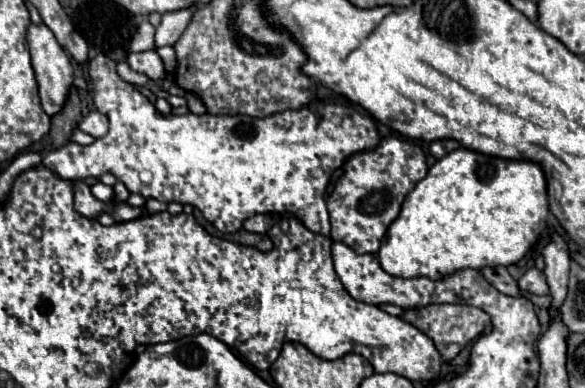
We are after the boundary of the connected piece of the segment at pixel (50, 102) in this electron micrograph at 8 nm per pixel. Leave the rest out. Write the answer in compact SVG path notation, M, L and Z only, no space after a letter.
M30 24L26 40L28 40L30 54L32 54L32 68L36 72L42 108L51 117L62 109L66 96L68 96L68 90L72 88L74 70L72 70L72 64L70 64L70 58L68 58L69 53L64 52L64 48L58 44L54 32L46 24Z

